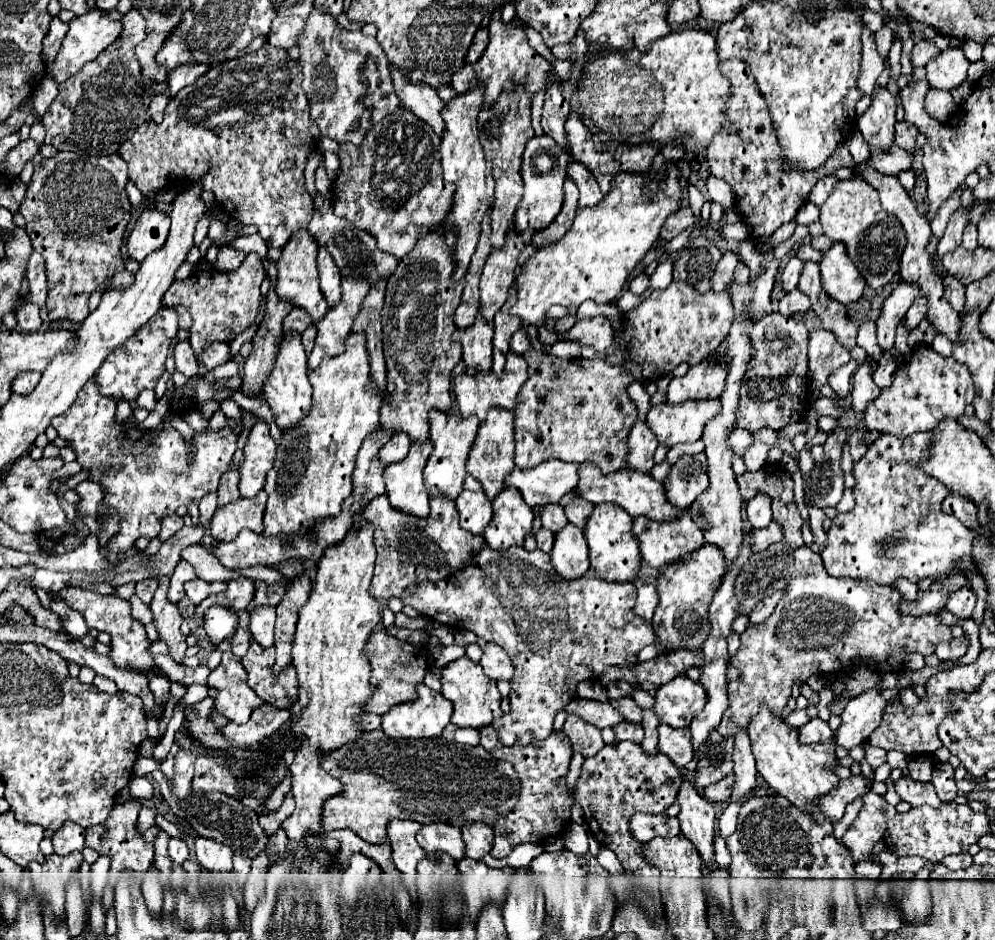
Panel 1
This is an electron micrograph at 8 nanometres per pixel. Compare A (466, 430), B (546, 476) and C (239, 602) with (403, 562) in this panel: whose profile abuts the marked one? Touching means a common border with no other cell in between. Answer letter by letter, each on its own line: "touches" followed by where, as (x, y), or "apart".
A: touches (442, 497)
B: apart
C: apart

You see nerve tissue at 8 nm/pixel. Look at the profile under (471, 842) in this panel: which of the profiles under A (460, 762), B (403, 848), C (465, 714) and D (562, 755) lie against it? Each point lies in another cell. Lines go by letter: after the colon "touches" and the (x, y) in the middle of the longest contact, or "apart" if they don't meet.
A: touches (479, 822)
B: apart
C: apart
D: touches (492, 840)

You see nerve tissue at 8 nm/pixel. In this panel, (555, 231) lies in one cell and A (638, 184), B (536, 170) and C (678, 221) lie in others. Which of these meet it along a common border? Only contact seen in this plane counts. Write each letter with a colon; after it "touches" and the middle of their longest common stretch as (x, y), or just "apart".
A: touches (564, 234)
B: touches (561, 204)
C: apart

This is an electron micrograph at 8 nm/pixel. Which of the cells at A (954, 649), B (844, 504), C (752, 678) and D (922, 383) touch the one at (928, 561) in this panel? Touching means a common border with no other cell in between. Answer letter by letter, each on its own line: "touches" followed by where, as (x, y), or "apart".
A: apart
B: touches (854, 504)
C: touches (851, 578)
D: touches (907, 435)

